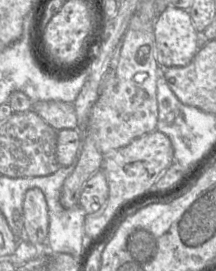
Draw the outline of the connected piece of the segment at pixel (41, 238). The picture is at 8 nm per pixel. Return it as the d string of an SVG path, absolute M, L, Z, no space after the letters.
M32 188L25 193L23 215L24 239L36 246L46 244L49 232L48 206L40 189Z

